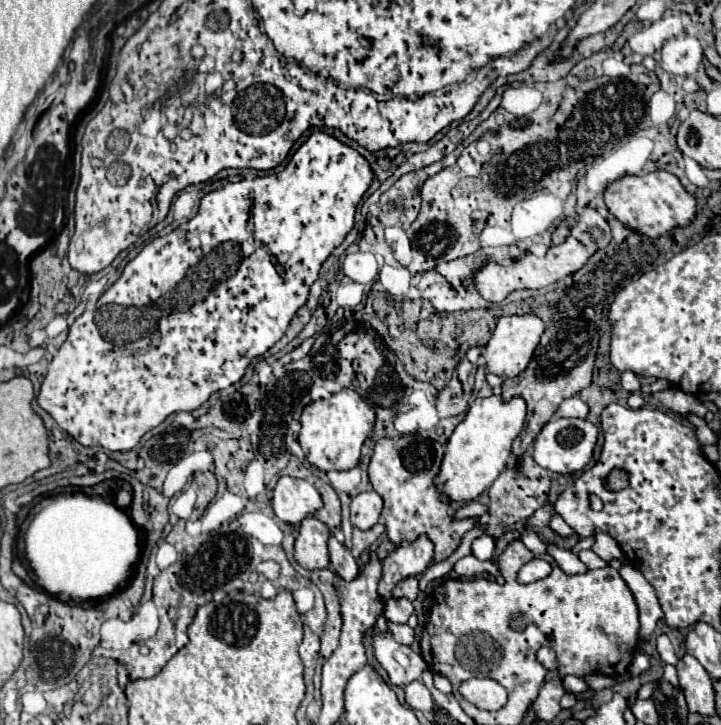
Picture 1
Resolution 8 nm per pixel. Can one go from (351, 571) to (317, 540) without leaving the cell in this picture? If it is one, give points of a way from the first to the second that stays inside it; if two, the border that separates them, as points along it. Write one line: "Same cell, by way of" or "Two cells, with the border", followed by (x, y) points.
Two cells, with the border (329, 567), (330, 557), (327, 543), (328, 540), (331, 538), (332, 534)

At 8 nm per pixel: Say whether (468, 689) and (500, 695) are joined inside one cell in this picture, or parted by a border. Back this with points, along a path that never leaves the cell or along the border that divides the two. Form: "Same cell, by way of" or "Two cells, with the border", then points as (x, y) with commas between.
Same cell, by way of (485, 686)

